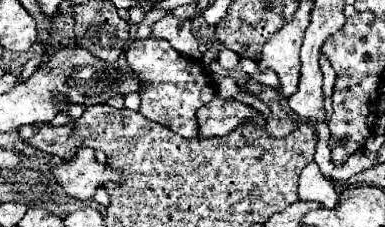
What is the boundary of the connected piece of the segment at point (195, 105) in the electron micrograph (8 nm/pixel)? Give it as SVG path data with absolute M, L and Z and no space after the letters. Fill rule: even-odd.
M154 36L146 40L130 40L126 50L126 60L134 72L140 74L142 82L146 84L140 92L140 114L152 122L158 122L184 138L198 136L198 120L196 110L208 104L214 96L214 82L210 72L202 66L202 62L192 62L178 54L166 40L158 40Z

